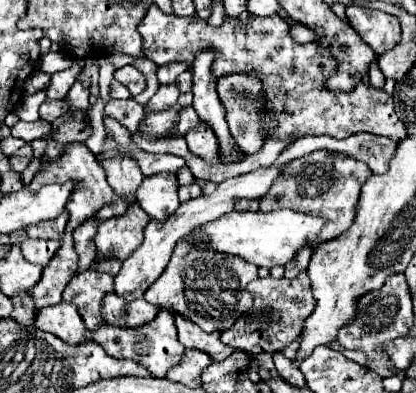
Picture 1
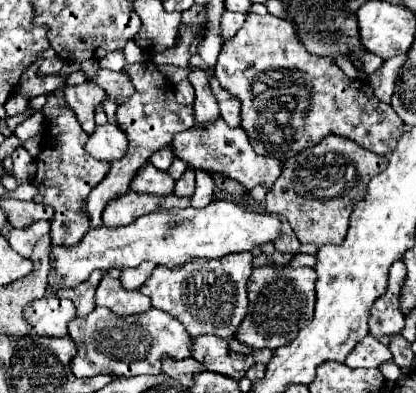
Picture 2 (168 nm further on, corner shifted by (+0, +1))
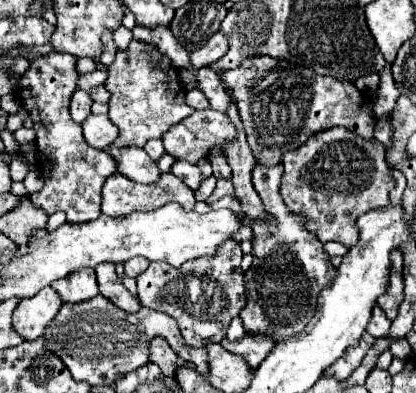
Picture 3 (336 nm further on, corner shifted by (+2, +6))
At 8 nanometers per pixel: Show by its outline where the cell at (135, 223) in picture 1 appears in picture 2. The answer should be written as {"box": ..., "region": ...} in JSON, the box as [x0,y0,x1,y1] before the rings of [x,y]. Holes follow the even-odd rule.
{"box":[103,190,191,228],"region":[[[129,190],[117,202],[109,202],[103,214],[103,224],[109,228],[119,228],[119,226],[129,226],[135,222],[141,214],[149,212],[163,212],[171,208],[187,208],[191,206],[189,198],[177,198],[175,194],[171,196],[153,196],[153,194],[137,194]]]}

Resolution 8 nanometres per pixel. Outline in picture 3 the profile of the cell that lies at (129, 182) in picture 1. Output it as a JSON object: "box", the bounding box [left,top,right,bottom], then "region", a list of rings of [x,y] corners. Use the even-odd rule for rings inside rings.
{"box":[81,113,119,149],"region":[[[91,113],[81,123],[81,127],[83,127],[85,141],[95,149],[105,149],[107,145],[111,145],[115,141],[115,137],[119,133],[107,115],[93,115]]]}

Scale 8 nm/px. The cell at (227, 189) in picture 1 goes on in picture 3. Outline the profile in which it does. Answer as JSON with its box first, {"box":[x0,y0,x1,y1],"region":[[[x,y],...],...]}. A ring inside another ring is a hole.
{"box":[125,257,149,277],"region":[[[133,257],[125,263],[125,275],[127,277],[139,277],[149,267],[149,261],[143,257]]]}

